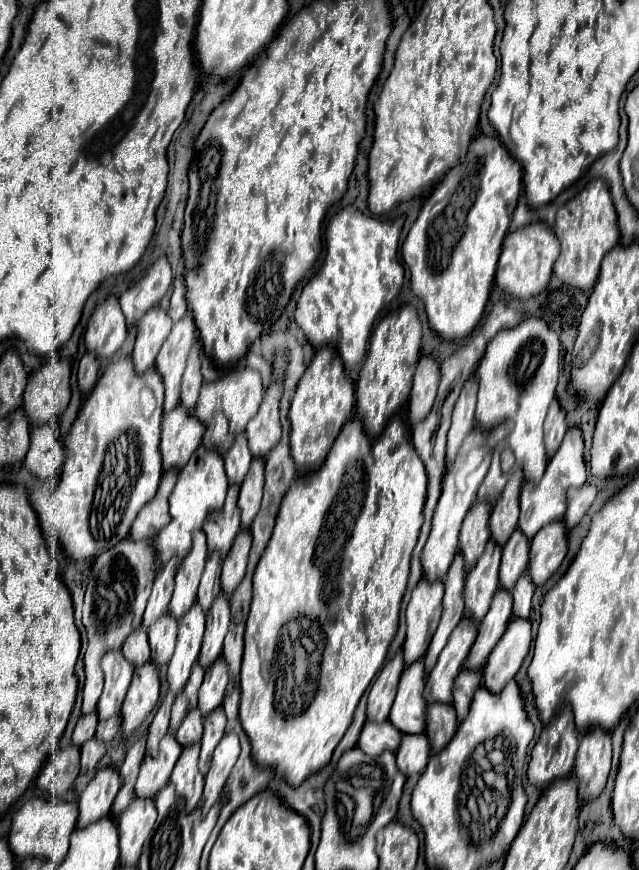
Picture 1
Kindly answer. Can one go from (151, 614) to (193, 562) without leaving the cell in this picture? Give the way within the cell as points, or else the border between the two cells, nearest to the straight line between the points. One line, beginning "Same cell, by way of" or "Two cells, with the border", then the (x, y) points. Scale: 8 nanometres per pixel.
Two cells, with the border (169, 612), (169, 604), (175, 589), (175, 576), (177, 575), (179, 562)

